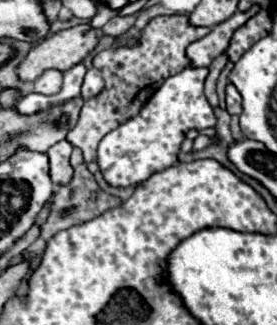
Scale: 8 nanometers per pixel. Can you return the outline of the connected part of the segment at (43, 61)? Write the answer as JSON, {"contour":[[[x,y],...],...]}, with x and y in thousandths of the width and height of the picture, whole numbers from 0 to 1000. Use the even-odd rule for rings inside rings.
{"contour":[[[271,77],[148,126],[61,206],[69,249],[126,249],[155,218],[242,218],[292,194],[350,145],[350,89],[329,77]]]}

